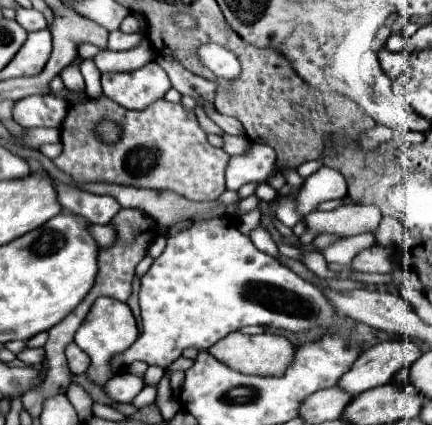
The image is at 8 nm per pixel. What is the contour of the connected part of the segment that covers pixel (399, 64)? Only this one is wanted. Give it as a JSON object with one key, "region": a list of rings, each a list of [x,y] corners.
{"region":[[[382,49],[378,53],[378,57],[380,57],[380,65],[382,65],[384,73],[388,73],[390,79],[396,79],[400,73],[404,73],[404,69],[408,65],[404,51],[402,53],[390,53],[390,51]]]}

